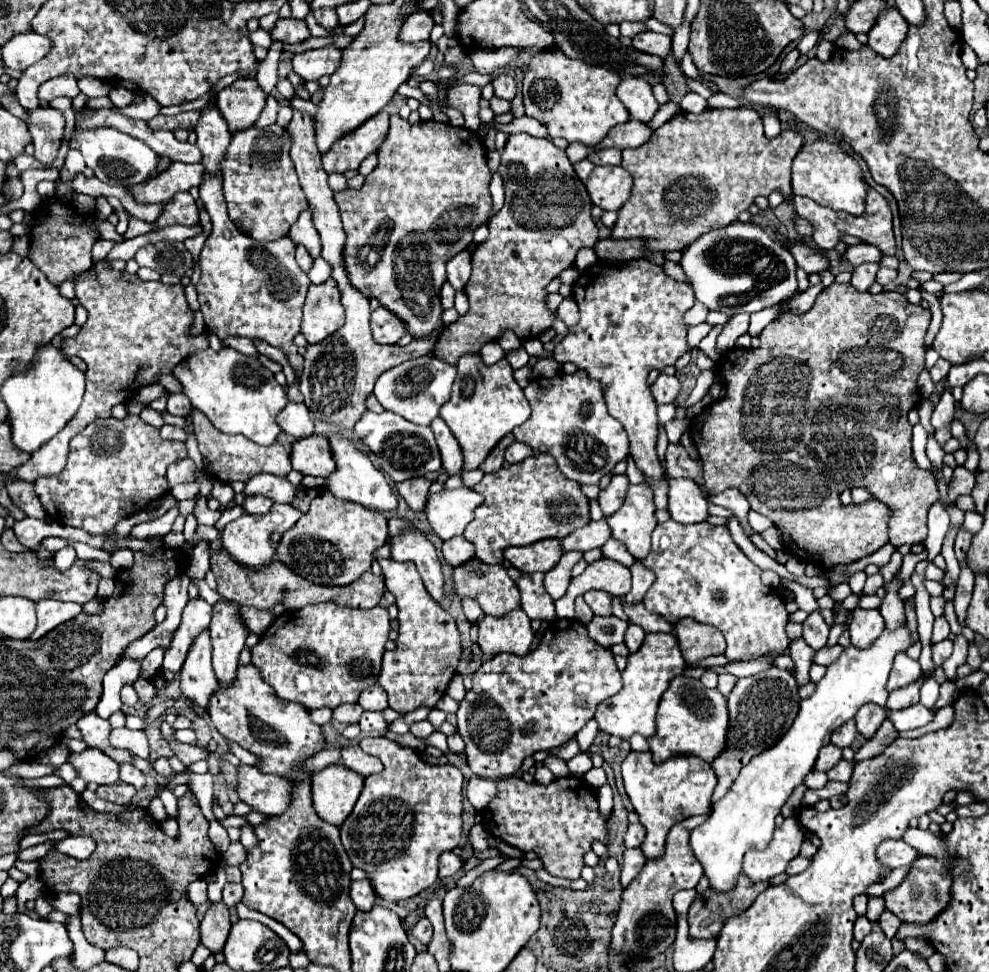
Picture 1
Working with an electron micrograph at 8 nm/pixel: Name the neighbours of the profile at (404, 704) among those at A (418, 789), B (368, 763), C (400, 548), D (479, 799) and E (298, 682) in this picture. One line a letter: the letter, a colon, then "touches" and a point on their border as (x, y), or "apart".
A: apart
B: apart
C: touches (421, 578)
D: apart
E: touches (381, 666)

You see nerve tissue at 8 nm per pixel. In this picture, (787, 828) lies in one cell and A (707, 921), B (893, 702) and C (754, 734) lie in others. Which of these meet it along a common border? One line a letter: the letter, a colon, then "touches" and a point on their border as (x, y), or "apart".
A: touches (754, 880)
B: apart
C: apart

